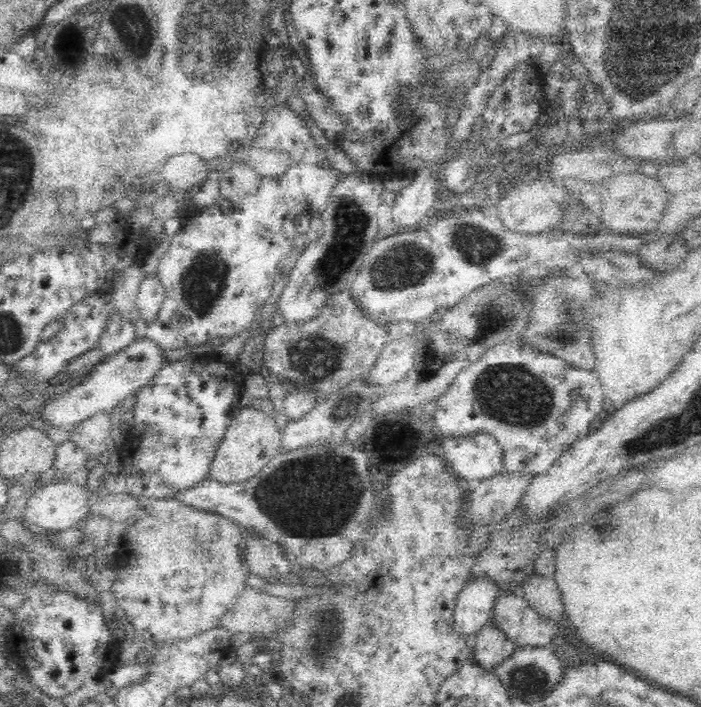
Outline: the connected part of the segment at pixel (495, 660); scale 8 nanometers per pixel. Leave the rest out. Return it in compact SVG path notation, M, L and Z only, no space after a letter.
M488 621L475 635L472 661L485 670L493 672L493 668L517 650L516 644L494 623Z

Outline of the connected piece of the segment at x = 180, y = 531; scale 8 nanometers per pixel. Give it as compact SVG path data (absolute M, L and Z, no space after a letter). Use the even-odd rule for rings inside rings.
M148 496L136 497L138 499L138 510L136 517L125 528L125 532L129 535L130 544L136 544L134 540L138 540L138 544L154 544L154 546L138 546L134 554L129 554L128 564L121 563L116 570L112 580L107 601L115 613L127 618L129 627L135 632L137 640L141 646L156 644L157 642L170 642L184 640L190 636L196 636L210 628L216 628L221 624L222 615L236 602L236 597L242 592L242 589L253 582L249 568L243 563L241 557L241 532L240 526L232 522L228 518L224 518L218 514L212 514L200 510L194 510L189 506L184 506L174 498L152 498ZM194 550L198 550L198 554L202 556L188 556Z

